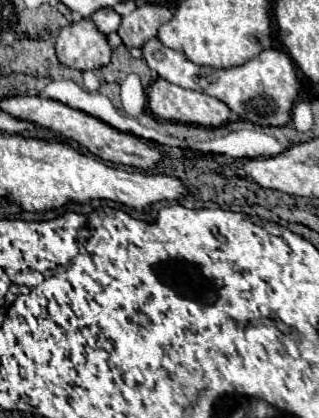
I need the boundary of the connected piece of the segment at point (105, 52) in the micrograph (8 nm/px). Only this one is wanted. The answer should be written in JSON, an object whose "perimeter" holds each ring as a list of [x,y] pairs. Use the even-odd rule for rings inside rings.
{"perimeter":[[[91,19],[73,21],[67,27],[63,27],[57,35],[55,47],[59,61],[79,71],[99,69],[107,65],[111,57],[107,37],[101,35],[101,31],[97,31]]]}

